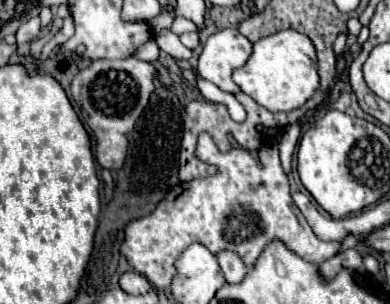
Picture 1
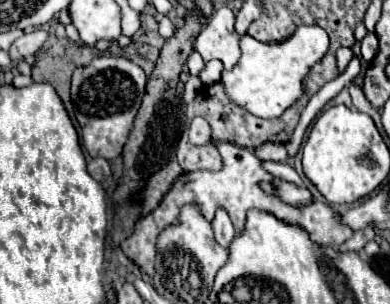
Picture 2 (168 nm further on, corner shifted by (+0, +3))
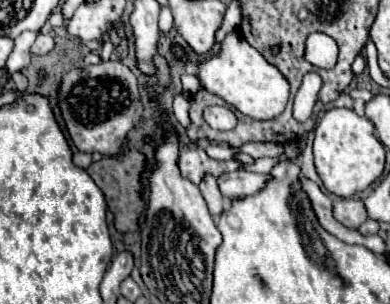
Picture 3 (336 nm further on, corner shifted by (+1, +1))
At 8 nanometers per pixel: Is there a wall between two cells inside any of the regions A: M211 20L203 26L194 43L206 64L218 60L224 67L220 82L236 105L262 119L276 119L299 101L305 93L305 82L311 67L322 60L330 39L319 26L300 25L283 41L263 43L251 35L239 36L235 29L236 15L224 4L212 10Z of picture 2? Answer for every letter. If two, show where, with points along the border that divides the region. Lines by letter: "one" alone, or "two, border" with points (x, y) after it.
A: two, border (241, 36), (239, 58), (230, 69), (224, 70)

